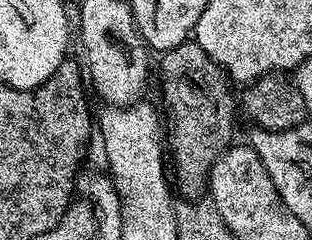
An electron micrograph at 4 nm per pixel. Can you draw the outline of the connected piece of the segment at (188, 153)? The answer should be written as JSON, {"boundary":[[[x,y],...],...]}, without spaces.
{"boundary":[[[185,42],[172,48],[159,57],[160,76],[164,79],[164,104],[173,116],[172,125],[167,125],[166,136],[172,139],[170,146],[170,164],[176,167],[174,184],[180,187],[180,196],[186,200],[201,199],[208,192],[208,173],[214,162],[233,143],[232,140],[232,96],[228,93],[230,81],[228,75],[194,42]]]}

